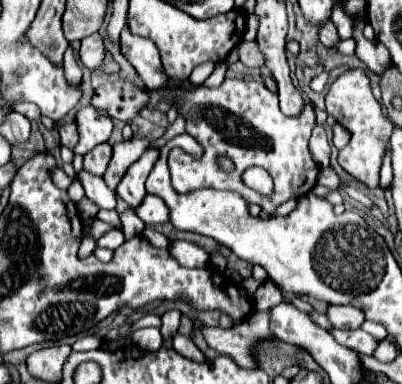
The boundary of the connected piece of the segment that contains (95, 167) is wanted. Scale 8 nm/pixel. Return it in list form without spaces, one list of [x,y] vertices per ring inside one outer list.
[[[101,143],[83,157],[83,169],[93,173],[93,175],[103,175],[105,169],[107,169],[109,159],[111,159],[111,145]]]

